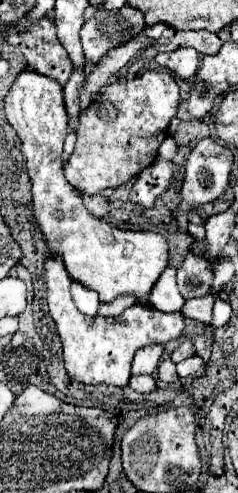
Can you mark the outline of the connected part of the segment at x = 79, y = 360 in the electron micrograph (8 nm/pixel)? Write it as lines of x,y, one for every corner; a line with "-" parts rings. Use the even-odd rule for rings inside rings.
46,254
44,260
44,280
48,288
48,306
50,314
56,322
56,330
64,348
64,364
70,378
82,384
108,384
116,388
128,386
132,358
136,350
152,344
170,342
184,332
184,316
180,312
158,312
148,306
134,304
124,314
116,318
102,316
86,316
82,314
70,296
70,278
64,270
64,262
60,262
60,254

